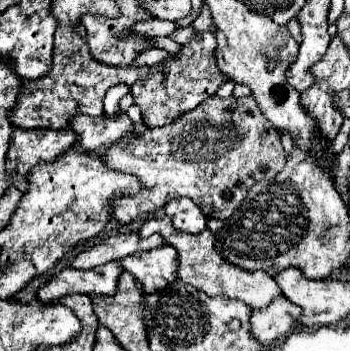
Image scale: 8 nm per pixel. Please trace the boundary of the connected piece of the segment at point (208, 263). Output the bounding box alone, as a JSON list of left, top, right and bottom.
[138,215,280,309]

